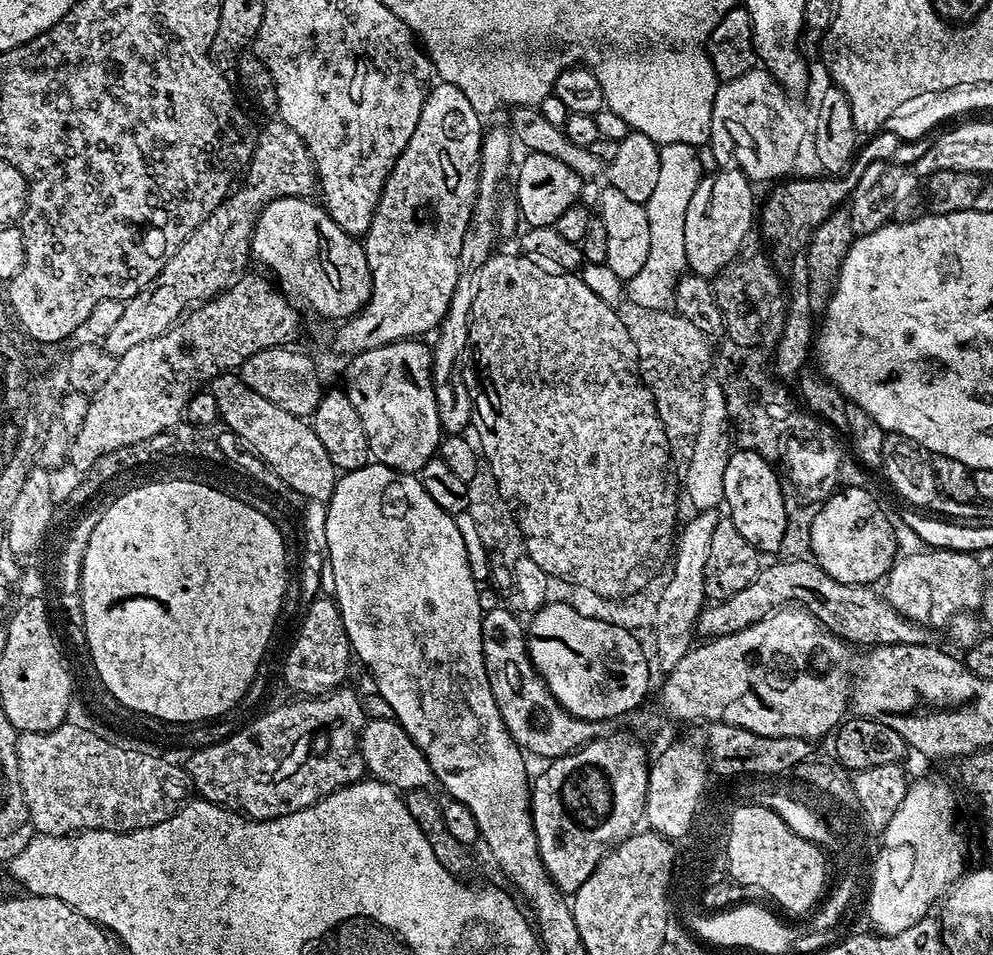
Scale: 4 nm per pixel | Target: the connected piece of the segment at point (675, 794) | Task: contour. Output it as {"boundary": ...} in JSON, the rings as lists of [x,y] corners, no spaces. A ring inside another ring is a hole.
{"boundary":[[[665,747],[660,757],[651,761],[648,770],[648,789],[646,790],[646,806],[644,820],[651,831],[667,838],[679,841],[688,833],[686,828],[689,816],[692,816],[693,805],[696,804],[697,792],[700,792],[701,781],[704,780],[697,751],[690,747]]]}

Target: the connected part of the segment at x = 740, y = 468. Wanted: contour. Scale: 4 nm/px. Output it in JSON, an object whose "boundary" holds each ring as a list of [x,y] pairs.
{"boundary":[[[733,451],[726,462],[726,482],[724,483],[723,503],[728,504],[727,515],[738,526],[738,534],[750,542],[757,552],[779,553],[782,534],[786,534],[786,506],[776,469],[758,453]]]}

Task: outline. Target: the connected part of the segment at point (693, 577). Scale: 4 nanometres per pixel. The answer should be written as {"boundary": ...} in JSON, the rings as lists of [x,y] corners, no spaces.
{"boundary":[[[710,508],[710,514],[704,509],[697,511],[693,520],[688,521],[681,527],[674,544],[674,555],[672,558],[672,567],[674,570],[670,576],[668,584],[663,588],[660,596],[655,601],[657,608],[655,622],[655,647],[654,656],[658,658],[658,664],[663,669],[663,673],[669,673],[675,668],[676,664],[684,658],[686,653],[691,650],[694,640],[691,635],[695,633],[696,620],[700,612],[705,607],[707,596],[705,594],[705,579],[703,577],[706,570],[706,561],[710,556],[711,539],[714,538],[714,529],[722,519],[721,513],[717,508]]]}

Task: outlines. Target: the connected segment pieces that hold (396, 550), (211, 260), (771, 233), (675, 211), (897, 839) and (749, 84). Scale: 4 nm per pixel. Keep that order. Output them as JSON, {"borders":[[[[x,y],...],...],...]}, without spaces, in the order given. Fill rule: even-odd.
{"borders":[[[[369,462],[364,468],[343,473],[337,479],[334,494],[328,499],[326,505],[326,559],[334,568],[336,592],[334,599],[340,608],[342,622],[346,626],[346,634],[355,659],[359,663],[361,660],[368,667],[368,672],[376,684],[375,691],[390,704],[395,720],[403,726],[414,744],[426,756],[435,781],[439,786],[441,784],[451,799],[462,802],[474,814],[477,833],[481,841],[484,840],[493,856],[493,861],[500,866],[504,860],[541,860],[537,848],[537,834],[533,830],[530,775],[528,776],[528,768],[524,760],[526,756],[509,734],[488,682],[486,666],[483,662],[482,626],[480,625],[482,607],[480,608],[480,592],[476,589],[479,588],[478,581],[471,576],[466,545],[459,533],[455,516],[442,510],[442,506],[438,506],[438,502],[434,502],[434,498],[430,498],[430,494],[422,490],[419,479],[413,473],[399,472],[375,462]]],[[[276,118],[274,122],[268,123],[264,128],[259,129],[256,138],[255,152],[246,166],[246,178],[240,189],[237,187],[227,200],[220,203],[202,223],[191,232],[182,242],[182,246],[175,251],[166,262],[166,266],[159,271],[159,274],[151,280],[138,294],[124,302],[124,308],[120,319],[115,325],[106,328],[106,335],[102,339],[104,347],[110,355],[116,359],[126,354],[133,346],[141,342],[149,341],[164,333],[170,325],[189,309],[189,307],[210,300],[219,292],[223,292],[233,280],[243,273],[248,260],[251,259],[252,236],[254,226],[261,216],[262,210],[272,201],[282,197],[302,197],[304,199],[315,195],[318,181],[315,172],[315,161],[309,153],[308,147],[298,134],[294,133],[284,121]]],[[[885,130],[875,133],[869,140],[872,141],[857,151],[851,164],[843,172],[808,176],[805,180],[785,179],[773,187],[777,188],[769,194],[765,204],[763,201],[758,212],[758,232],[762,237],[766,255],[777,273],[791,273],[794,262],[801,259],[802,253],[807,249],[814,230],[818,230],[818,226],[822,226],[822,222],[830,218],[832,211],[849,199],[868,165],[879,160],[891,161],[895,157],[895,152],[902,147],[901,139]]],[[[670,142],[660,145],[658,158],[658,182],[654,194],[646,202],[650,218],[650,255],[642,265],[642,270],[626,282],[627,299],[638,306],[647,308],[668,308],[676,299],[676,287],[680,277],[688,268],[686,258],[686,209],[690,198],[698,190],[702,175],[697,145]]],[[[913,779],[908,785],[908,793],[902,798],[902,802],[898,806],[898,810],[894,810],[894,814],[889,818],[888,823],[884,825],[887,830],[887,839],[884,841],[883,855],[880,856],[879,868],[876,868],[876,885],[875,892],[872,892],[872,916],[878,924],[882,936],[893,936],[902,930],[906,930],[910,926],[914,926],[918,921],[929,915],[928,907],[939,901],[941,897],[947,893],[948,889],[952,887],[966,872],[964,866],[964,844],[960,841],[960,836],[956,833],[956,796],[952,793],[952,788],[944,780],[916,780]]],[[[760,66],[717,87],[708,144],[720,168],[738,168],[753,182],[776,182],[791,173],[788,171],[795,166],[800,147],[805,147],[806,132],[804,136],[800,108],[788,96],[785,88]]]]}

